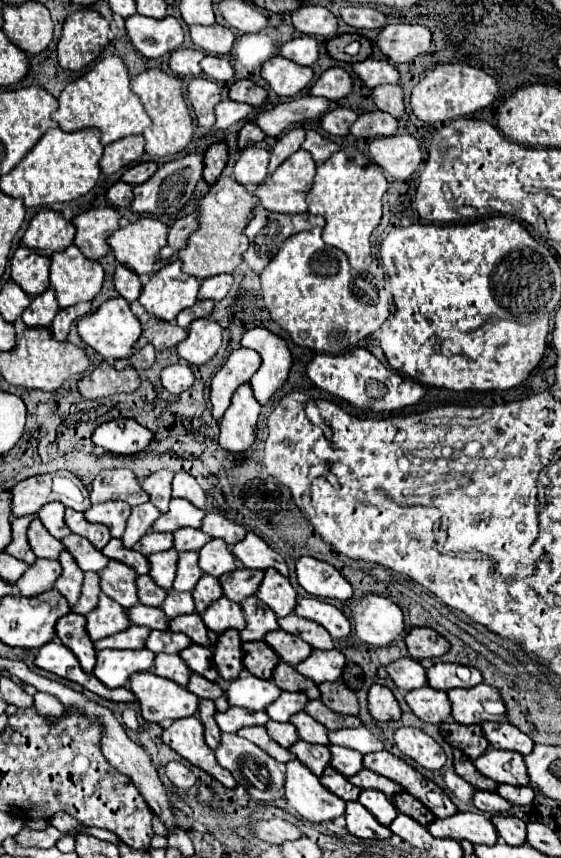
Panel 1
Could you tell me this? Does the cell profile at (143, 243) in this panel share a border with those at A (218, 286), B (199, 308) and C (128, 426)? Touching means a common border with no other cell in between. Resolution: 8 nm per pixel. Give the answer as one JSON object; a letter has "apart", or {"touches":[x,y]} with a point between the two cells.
{"A":"apart","B":"apart","C":"apart"}

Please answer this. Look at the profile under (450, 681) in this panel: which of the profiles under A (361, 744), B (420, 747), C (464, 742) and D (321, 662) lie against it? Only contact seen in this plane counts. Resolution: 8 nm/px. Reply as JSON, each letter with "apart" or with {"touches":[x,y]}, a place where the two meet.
{"A":"apart","B":"apart","C":"apart","D":"apart"}

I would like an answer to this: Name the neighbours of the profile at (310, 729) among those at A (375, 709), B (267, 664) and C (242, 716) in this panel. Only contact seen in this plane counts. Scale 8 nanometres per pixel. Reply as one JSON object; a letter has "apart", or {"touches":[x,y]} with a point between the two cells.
{"A":"apart","B":"apart","C":"apart"}

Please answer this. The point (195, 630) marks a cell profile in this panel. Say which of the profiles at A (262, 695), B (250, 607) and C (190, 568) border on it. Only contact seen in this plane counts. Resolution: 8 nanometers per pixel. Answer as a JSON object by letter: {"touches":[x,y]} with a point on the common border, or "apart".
{"A":"apart","B":"apart","C":"apart"}

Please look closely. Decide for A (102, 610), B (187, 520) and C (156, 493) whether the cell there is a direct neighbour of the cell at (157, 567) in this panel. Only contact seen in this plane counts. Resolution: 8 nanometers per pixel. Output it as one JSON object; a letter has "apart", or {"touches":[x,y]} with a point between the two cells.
{"A":"apart","B":"apart","C":"apart"}

